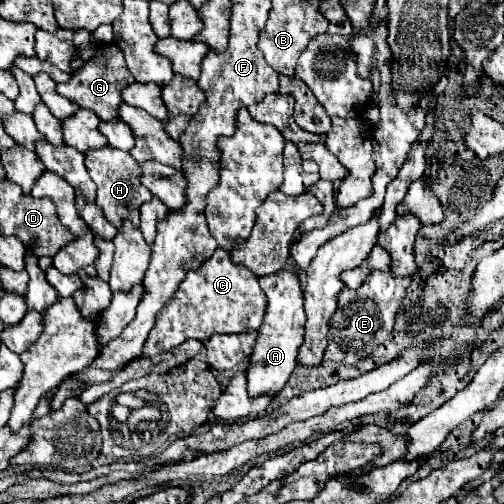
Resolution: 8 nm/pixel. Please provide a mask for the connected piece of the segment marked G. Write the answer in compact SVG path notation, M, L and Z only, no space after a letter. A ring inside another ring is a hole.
M112 42L112 44L102 44L96 50L94 58L90 62L86 62L78 72L72 74L70 82L56 86L56 92L60 92L62 96L68 96L68 100L76 102L80 108L88 108L100 120L108 122L108 120L116 120L118 106L122 104L120 92L122 92L122 88L126 88L132 82L134 82L134 76L128 72L120 48Z

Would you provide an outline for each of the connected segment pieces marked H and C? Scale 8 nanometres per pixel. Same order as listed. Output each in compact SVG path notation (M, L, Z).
M104 146L100 150L88 150L86 154L86 168L92 176L92 180L98 186L98 196L96 196L96 204L104 210L104 216L110 224L114 224L116 228L122 226L122 220L128 218L132 220L134 226L140 224L140 204L148 202L152 198L152 192L142 186L140 182L140 164L136 160L132 160L132 156L124 150L116 150L112 146Z
M218 248L200 268L188 272L180 282L176 296L160 310L152 332L144 344L144 356L156 356L178 348L190 338L208 340L214 334L238 334L248 328L258 330L266 310L266 296L258 286L258 278L248 268L232 264L230 252Z

